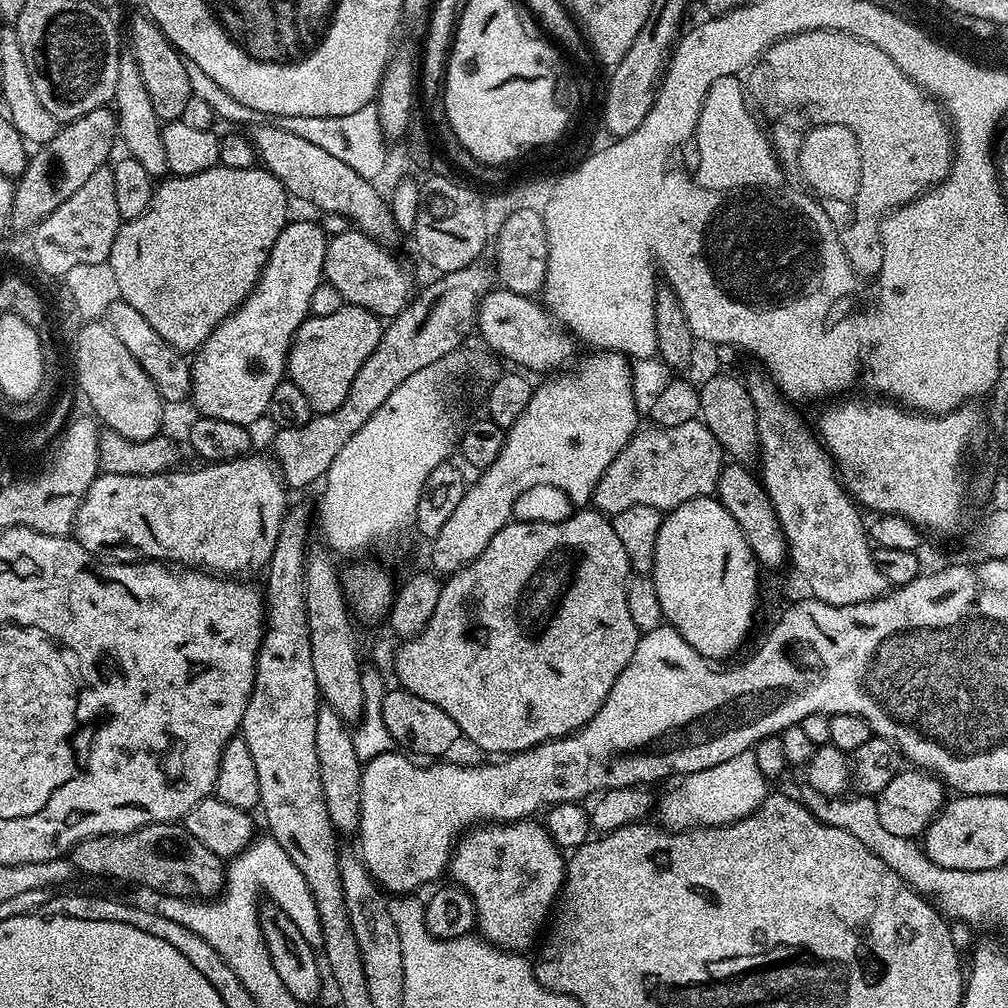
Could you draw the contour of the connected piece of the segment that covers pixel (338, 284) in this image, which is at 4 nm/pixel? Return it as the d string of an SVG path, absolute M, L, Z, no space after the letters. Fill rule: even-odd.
M359 230L328 237L324 280L342 294L344 303L362 306L381 318L391 318L412 303L414 288L411 274L384 248L387 247L381 241L371 240Z

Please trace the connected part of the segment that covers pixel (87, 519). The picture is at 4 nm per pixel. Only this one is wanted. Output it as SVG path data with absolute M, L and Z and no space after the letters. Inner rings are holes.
M256 455L208 462L200 466L204 468L192 468L189 472L169 470L149 476L100 472L90 490L86 490L82 506L78 506L74 539L90 554L117 564L155 560L219 574L225 578L240 578L243 572L267 569L290 501L275 463L267 455Z

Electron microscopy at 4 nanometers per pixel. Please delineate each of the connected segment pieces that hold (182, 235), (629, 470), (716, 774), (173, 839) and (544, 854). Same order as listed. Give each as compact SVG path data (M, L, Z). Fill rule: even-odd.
M219 166L202 174L173 176L155 185L152 201L142 214L121 223L106 263L118 282L119 299L125 300L176 352L195 354L216 327L254 290L264 273L278 234L290 223L290 197L282 182L263 166L230 170Z
M697 418L683 422L680 426L648 426L648 429L637 431L630 442L608 466L606 466L596 489L592 494L591 503L595 511L604 513L611 518L622 510L630 510L630 506L650 506L657 508L661 514L682 506L682 502L690 502L699 496L713 495L717 486L717 476L724 465L724 451L721 445L710 434L704 421Z
M749 750L743 752L742 754L734 754L734 758L726 758L726 762L718 762L718 766L706 766L706 770L698 770L697 772L689 772L687 776L683 777L679 782L673 783L676 784L664 797L660 800L660 820L659 823L663 825L665 829L668 830L687 830L690 828L714 828L722 824L733 824L738 822L742 818L749 816L751 812L757 812L759 808L764 803L764 800L767 796L770 795L770 784L769 777L762 774L762 770L758 770L758 762L754 762L754 754Z
M179 823L147 824L133 832L123 832L121 836L91 836L73 846L70 859L77 873L88 876L113 876L116 880L129 880L160 896L182 896L185 898L216 898L224 886L226 864L216 856L194 834L190 834Z
M532 818L514 820L507 824L488 822L483 826L473 827L457 839L450 853L451 883L463 888L475 902L479 935L504 952L524 954L532 943L537 943L536 935L543 924L545 927L564 886L565 867L565 857L550 838L547 828Z

